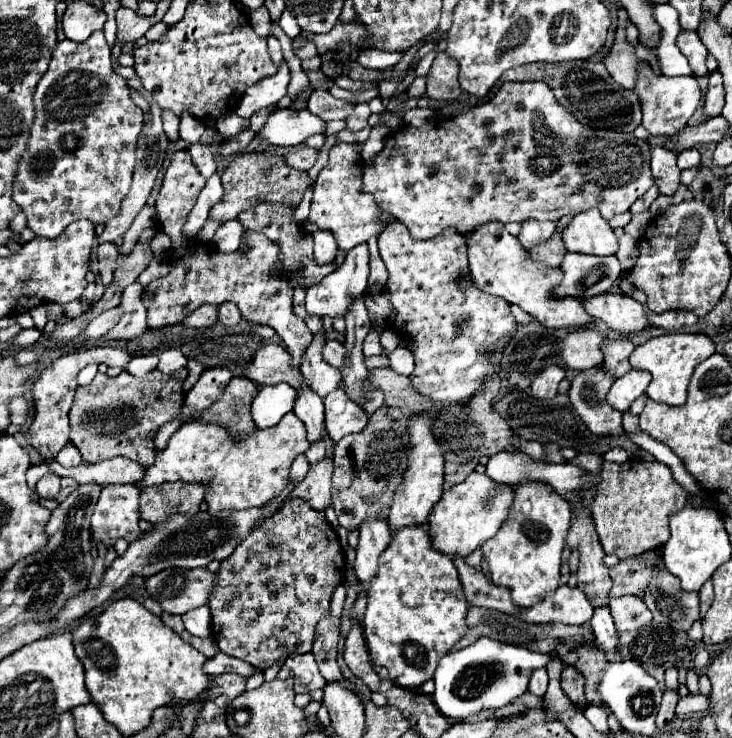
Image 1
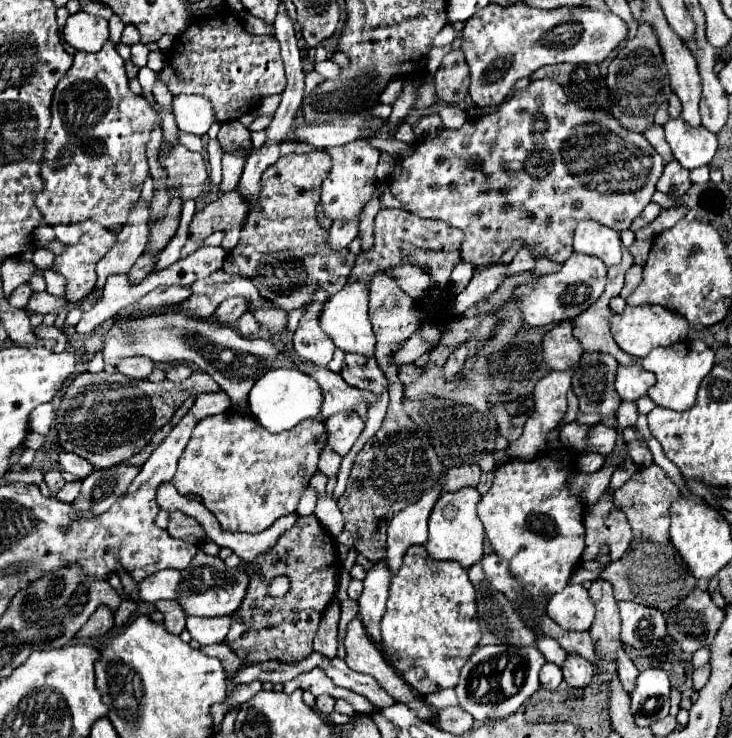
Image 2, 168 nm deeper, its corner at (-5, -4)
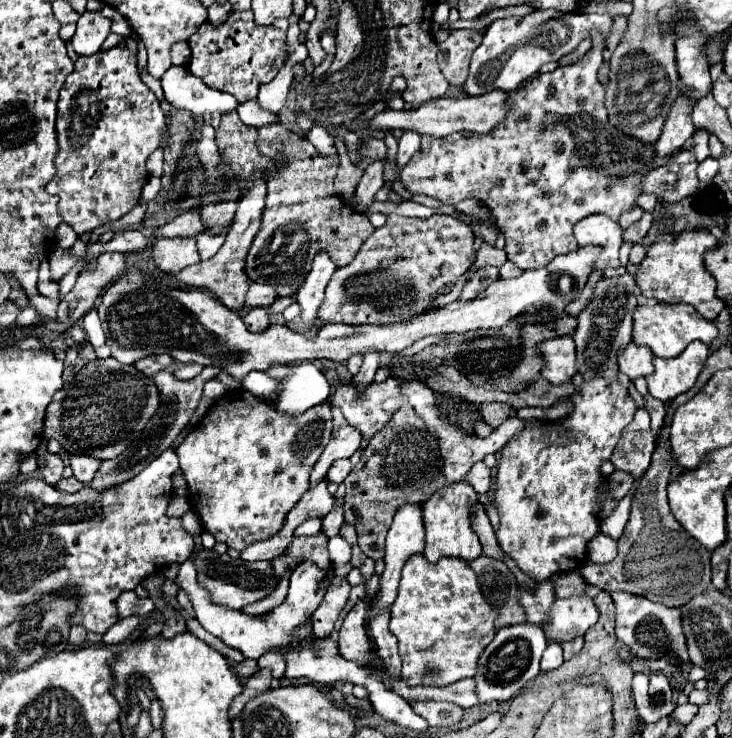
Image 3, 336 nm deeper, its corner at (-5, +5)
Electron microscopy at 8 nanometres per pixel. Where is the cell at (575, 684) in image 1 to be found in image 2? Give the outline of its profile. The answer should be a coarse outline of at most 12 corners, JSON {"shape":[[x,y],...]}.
{"shape":[[568,654],[562,674],[570,686],[584,688],[594,666],[580,654]]}

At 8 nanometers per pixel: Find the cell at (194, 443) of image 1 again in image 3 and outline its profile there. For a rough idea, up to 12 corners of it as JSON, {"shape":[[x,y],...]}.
{"shape":[[228,391],[176,447],[190,507],[242,551],[328,445],[330,403]]}

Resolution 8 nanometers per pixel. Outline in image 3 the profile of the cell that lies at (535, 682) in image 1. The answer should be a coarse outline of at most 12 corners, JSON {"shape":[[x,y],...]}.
{"shape":[[548,643],[542,655],[542,671],[564,663],[560,643]]}

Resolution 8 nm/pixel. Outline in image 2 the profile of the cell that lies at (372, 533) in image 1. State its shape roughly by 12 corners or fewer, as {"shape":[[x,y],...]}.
{"shape":[[376,562],[358,598],[368,636],[380,644],[390,570]]}

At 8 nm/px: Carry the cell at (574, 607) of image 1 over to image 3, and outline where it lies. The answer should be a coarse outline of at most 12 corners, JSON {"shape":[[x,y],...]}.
{"shape":[[588,595],[556,599],[546,637],[570,641],[598,621]]}

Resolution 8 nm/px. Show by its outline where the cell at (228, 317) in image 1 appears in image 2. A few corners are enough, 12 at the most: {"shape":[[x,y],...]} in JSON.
{"shape":[[252,312],[236,322],[242,336],[252,336],[260,330]]}

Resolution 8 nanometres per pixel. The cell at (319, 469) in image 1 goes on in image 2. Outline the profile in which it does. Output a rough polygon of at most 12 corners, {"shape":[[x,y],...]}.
{"shape":[[330,494],[318,498],[316,518],[332,534],[344,530],[344,516]]}

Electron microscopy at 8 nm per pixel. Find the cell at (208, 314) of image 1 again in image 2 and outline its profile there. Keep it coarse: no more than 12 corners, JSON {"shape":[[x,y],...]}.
{"shape":[[240,296],[224,300],[216,320],[234,324],[250,302]]}

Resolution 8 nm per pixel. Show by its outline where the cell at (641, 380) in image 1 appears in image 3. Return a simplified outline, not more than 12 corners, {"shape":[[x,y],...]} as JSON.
{"shape":[[630,343],[618,355],[620,371],[632,381],[654,371],[652,351]]}

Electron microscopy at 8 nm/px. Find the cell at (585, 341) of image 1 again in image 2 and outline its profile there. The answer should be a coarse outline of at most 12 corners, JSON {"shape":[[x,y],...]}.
{"shape":[[570,322],[556,324],[542,338],[550,370],[576,366],[582,346]]}

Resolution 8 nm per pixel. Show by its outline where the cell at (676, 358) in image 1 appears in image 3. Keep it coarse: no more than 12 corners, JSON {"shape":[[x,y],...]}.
{"shape":[[692,341],[672,359],[654,357],[650,395],[668,401],[692,389],[708,345]]}

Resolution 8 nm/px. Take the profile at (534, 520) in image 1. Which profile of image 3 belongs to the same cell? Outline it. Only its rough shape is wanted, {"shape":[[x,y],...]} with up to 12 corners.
{"shape":[[596,377],[494,477],[502,551],[534,581],[600,531],[600,463],[636,403]]}

